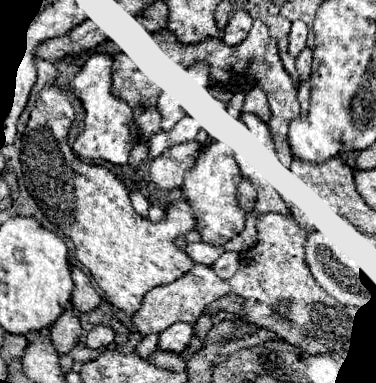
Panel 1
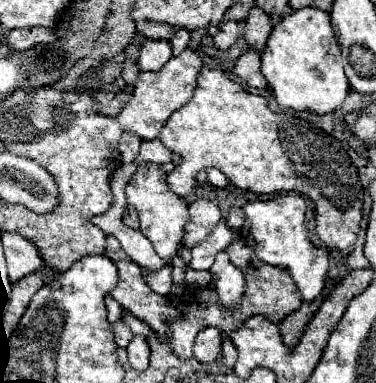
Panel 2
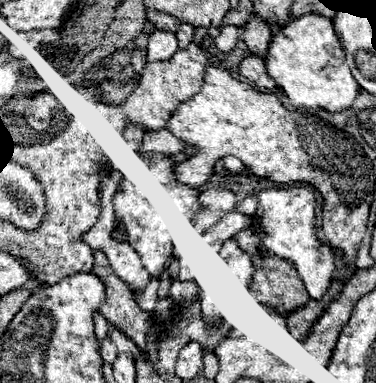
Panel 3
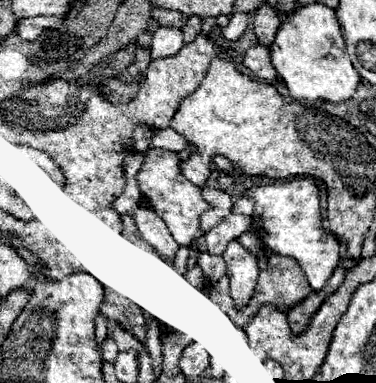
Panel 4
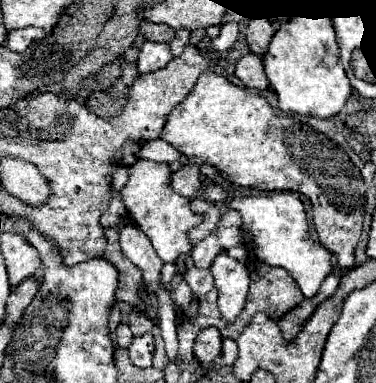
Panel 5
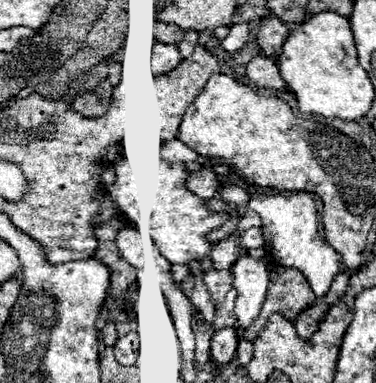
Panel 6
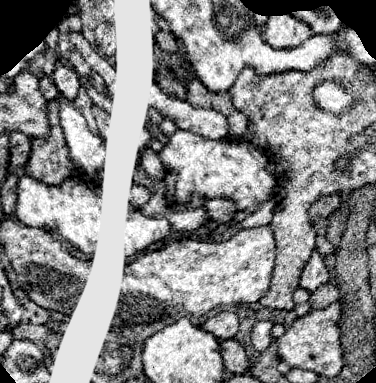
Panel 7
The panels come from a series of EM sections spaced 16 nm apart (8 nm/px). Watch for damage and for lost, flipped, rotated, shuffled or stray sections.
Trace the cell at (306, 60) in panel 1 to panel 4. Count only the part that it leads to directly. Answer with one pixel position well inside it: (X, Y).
(109, 352)

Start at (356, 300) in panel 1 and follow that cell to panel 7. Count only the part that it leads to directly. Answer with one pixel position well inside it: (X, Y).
(332, 98)

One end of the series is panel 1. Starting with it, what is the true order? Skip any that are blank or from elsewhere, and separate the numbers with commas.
1, 2, 3, 4, 5, 6, 7

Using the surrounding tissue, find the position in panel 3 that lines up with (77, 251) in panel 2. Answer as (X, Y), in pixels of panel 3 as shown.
(64, 268)

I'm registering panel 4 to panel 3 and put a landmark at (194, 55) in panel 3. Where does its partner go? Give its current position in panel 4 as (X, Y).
(200, 48)

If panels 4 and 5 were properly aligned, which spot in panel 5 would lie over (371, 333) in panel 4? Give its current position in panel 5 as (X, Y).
(365, 340)

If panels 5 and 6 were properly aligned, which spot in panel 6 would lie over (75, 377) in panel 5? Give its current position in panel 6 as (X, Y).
(64, 376)

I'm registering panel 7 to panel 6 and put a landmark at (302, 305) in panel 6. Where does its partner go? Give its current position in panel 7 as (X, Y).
(31, 157)

